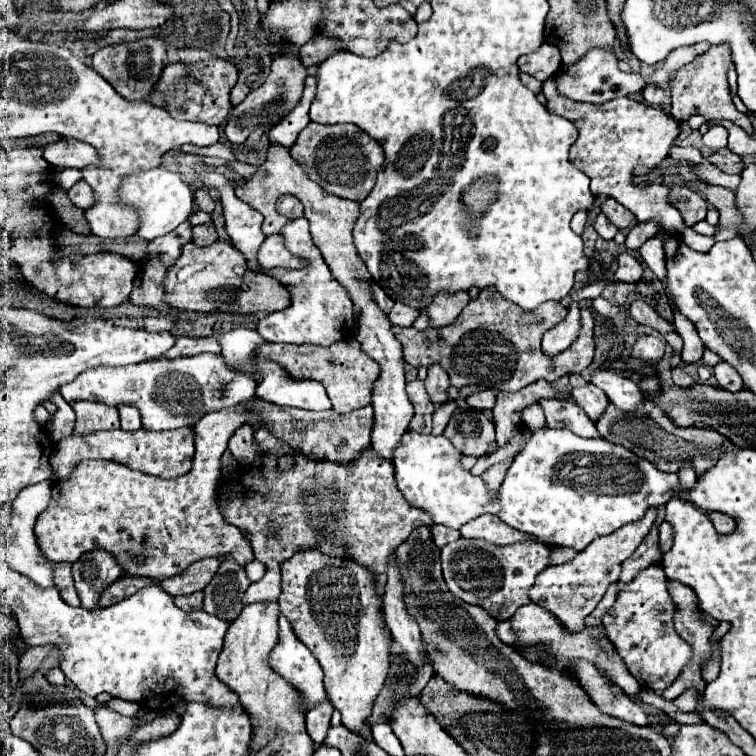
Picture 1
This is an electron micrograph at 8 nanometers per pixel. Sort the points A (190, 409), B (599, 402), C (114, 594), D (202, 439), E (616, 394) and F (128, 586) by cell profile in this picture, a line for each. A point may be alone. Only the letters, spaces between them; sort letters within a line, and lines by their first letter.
A
B
C F
D
E

